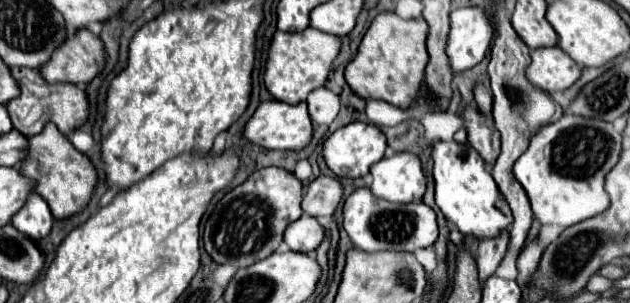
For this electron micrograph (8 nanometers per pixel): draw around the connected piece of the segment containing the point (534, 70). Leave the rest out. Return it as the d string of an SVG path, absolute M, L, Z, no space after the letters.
M559 46L531 50L531 64L527 78L533 86L545 92L557 92L571 88L581 78L581 66L569 58Z

